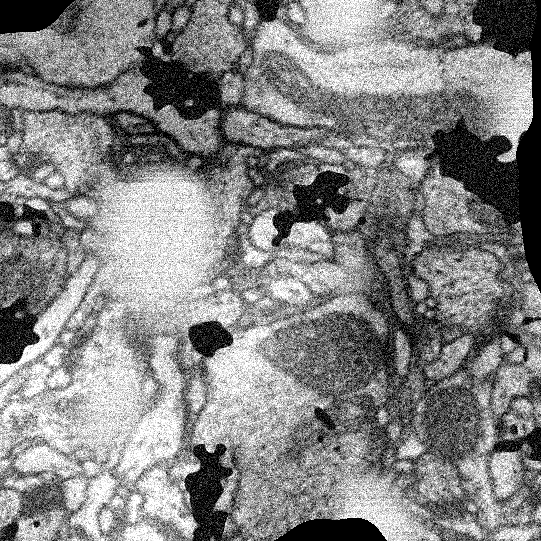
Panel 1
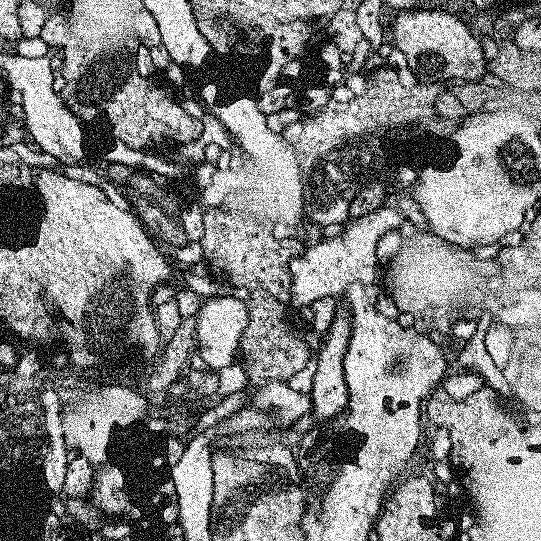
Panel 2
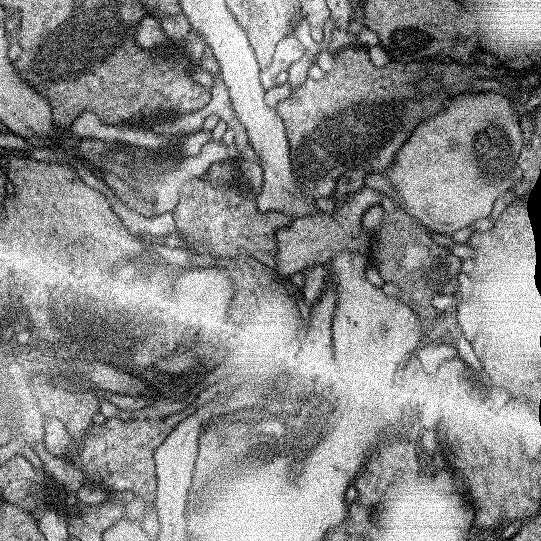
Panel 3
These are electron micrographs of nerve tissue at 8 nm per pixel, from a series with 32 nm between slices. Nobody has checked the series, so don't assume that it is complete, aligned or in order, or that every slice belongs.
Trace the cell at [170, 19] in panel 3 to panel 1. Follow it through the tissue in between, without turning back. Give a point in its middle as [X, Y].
[55, 357]

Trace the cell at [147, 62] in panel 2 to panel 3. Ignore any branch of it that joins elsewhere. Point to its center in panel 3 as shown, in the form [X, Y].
[151, 38]

